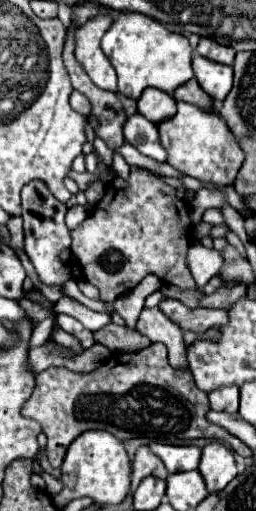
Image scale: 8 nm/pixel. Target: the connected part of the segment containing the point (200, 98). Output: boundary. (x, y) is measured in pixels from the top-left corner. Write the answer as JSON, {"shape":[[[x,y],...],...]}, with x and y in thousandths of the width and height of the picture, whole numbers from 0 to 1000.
{"shape":[[[742,153],[727,164],[695,168],[680,176],[680,192],[688,196],[711,196],[711,200],[742,200],[742,204],[766,204],[766,207],[813,207],[828,200],[828,192],[781,172],[781,164],[766,160],[766,153]]]}

